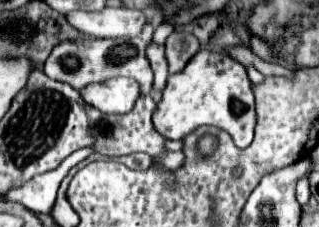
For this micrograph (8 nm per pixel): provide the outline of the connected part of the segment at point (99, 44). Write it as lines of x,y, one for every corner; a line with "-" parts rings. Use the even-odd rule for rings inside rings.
146,23
142,33
138,37
118,37
118,39
74,39
74,41
62,41
58,43
50,57
44,63
44,73
50,79
56,81
64,81
68,85
72,85
74,89
82,89
88,83
96,83
96,81
106,81
110,79
110,75
122,75
122,77
132,77
138,81
142,93
150,93
152,91
152,69
150,63
146,59
146,45
152,41
152,25

